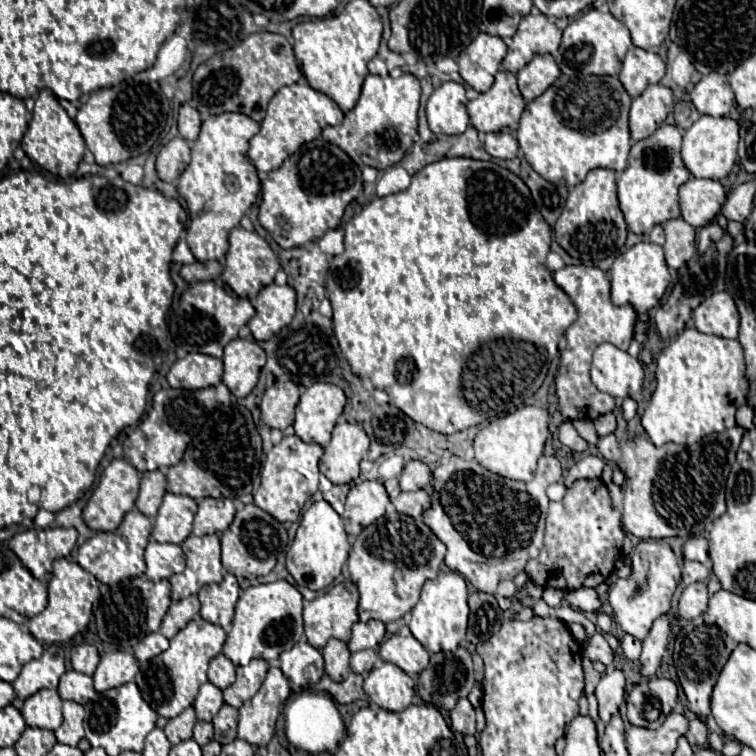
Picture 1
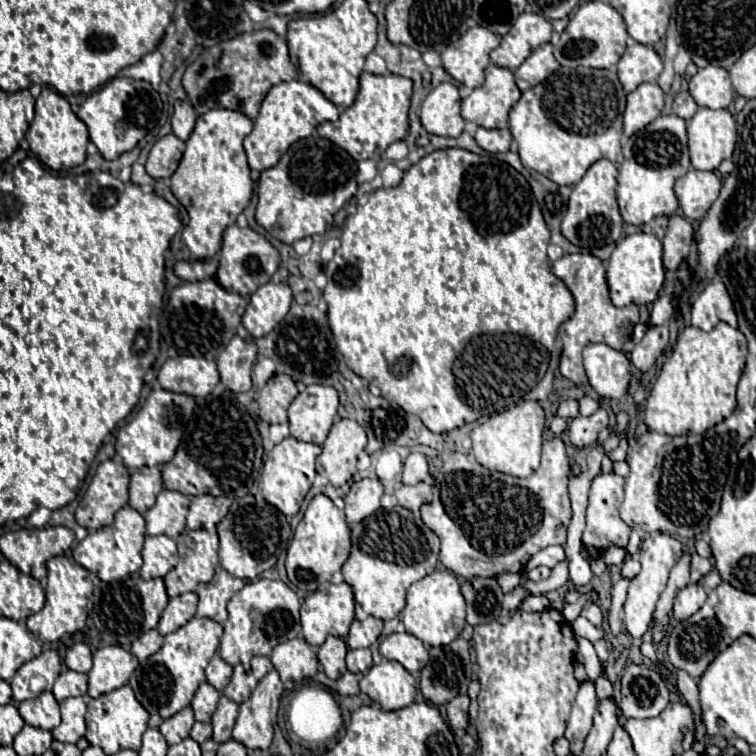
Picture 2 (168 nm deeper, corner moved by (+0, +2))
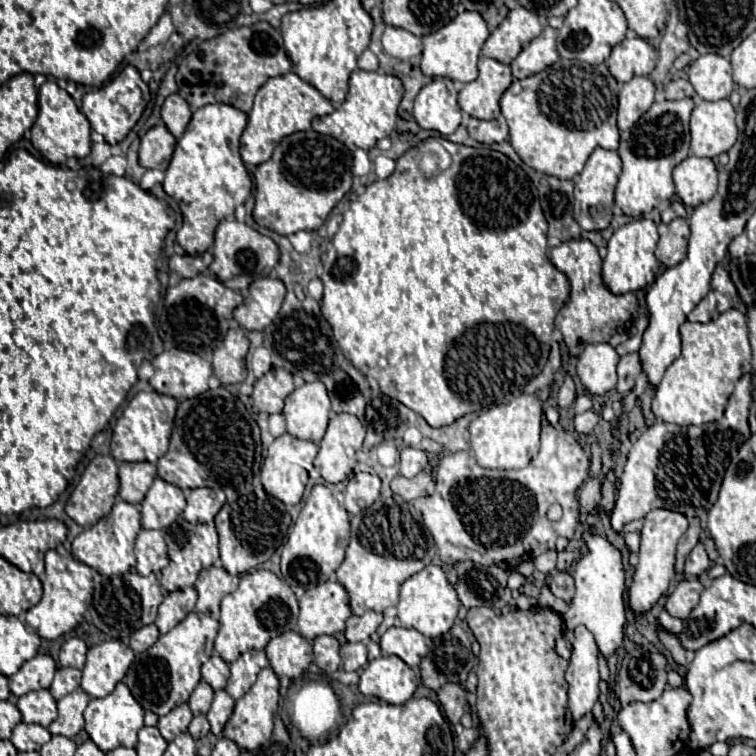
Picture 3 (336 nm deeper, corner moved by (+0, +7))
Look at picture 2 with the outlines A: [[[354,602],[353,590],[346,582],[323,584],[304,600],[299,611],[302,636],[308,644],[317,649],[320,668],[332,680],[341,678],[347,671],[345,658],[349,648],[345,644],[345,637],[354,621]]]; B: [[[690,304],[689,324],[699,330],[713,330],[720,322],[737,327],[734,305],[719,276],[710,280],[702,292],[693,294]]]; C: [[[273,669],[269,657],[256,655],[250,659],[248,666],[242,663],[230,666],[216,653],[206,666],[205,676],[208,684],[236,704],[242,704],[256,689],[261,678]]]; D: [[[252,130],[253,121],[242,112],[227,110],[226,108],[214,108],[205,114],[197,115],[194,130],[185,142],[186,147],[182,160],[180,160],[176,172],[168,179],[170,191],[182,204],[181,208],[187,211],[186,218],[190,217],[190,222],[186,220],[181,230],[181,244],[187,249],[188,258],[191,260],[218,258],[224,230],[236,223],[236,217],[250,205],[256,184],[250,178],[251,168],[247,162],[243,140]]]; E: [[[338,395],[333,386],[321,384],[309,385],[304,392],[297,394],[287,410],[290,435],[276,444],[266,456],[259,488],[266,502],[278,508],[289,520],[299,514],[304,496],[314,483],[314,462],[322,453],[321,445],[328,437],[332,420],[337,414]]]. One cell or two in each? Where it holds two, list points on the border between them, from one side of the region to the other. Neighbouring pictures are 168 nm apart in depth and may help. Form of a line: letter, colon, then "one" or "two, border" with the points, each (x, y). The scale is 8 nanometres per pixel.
A: two, border (344, 639), (337, 635), (330, 635), (316, 648)
B: one
C: two, border (233, 666), (231, 678), (223, 692)
D: one
E: two, border (289, 436), (292, 435), (302, 441), (320, 445)

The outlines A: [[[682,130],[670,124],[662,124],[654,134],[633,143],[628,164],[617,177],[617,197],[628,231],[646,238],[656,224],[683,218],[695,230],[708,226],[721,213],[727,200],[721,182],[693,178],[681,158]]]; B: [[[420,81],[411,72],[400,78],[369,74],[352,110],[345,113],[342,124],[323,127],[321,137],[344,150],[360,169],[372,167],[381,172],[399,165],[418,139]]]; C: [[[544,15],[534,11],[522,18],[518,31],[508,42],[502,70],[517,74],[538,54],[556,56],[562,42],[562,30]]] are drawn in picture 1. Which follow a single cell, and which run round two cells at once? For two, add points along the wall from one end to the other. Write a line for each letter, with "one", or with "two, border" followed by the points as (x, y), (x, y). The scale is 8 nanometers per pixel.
A: two, border (691, 177), (678, 189), (678, 205), (681, 217)
B: one
C: one

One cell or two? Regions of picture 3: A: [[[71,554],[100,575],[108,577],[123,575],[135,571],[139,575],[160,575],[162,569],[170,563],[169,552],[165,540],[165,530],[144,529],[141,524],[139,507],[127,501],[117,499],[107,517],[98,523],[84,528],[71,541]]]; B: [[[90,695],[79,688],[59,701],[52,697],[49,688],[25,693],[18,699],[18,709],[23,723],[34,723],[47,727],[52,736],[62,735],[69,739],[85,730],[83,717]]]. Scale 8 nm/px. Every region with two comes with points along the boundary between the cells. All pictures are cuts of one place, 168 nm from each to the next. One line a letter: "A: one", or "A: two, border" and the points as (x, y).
A: two, border (143, 528), (135, 537), (134, 556), (136, 562), (134, 570)
B: two, border (57, 701), (57, 716), (47, 728)

